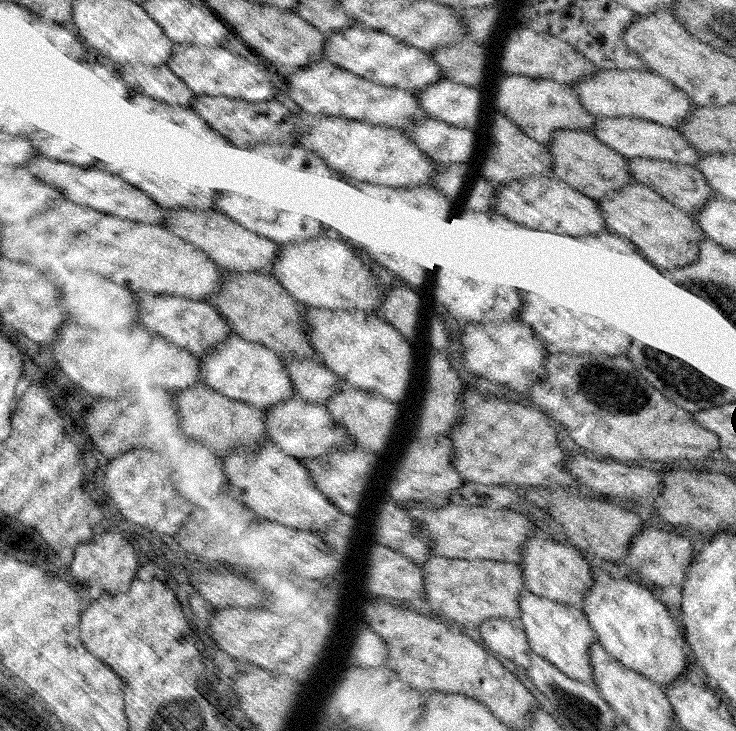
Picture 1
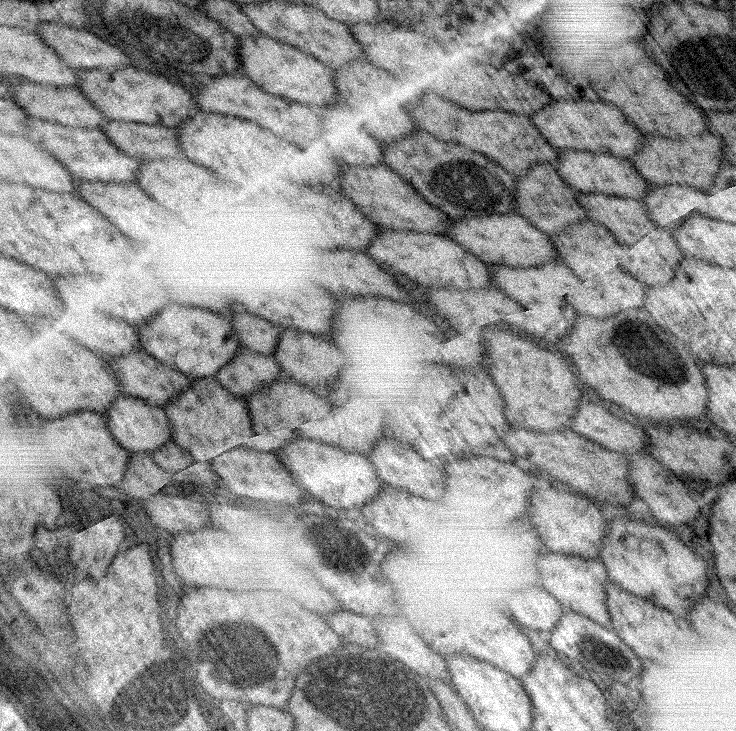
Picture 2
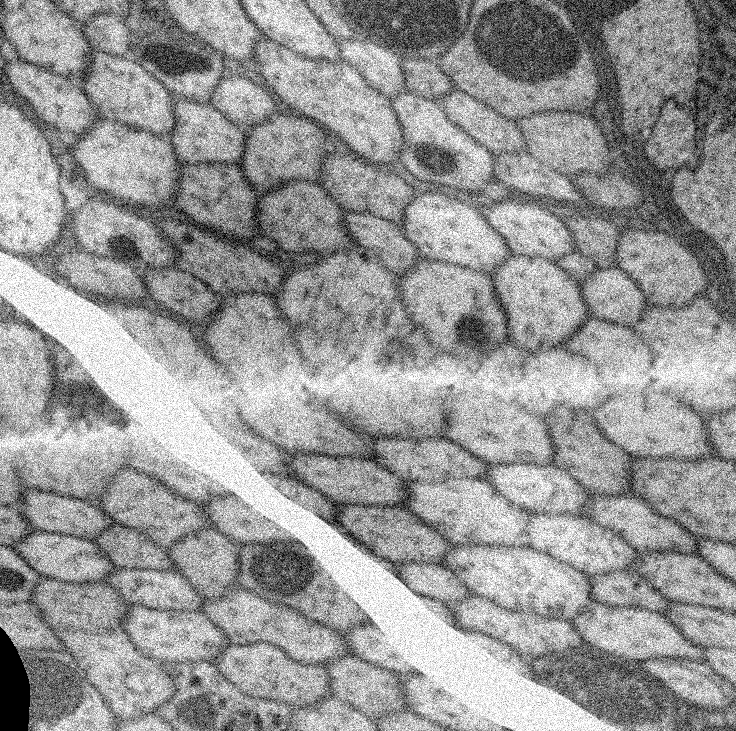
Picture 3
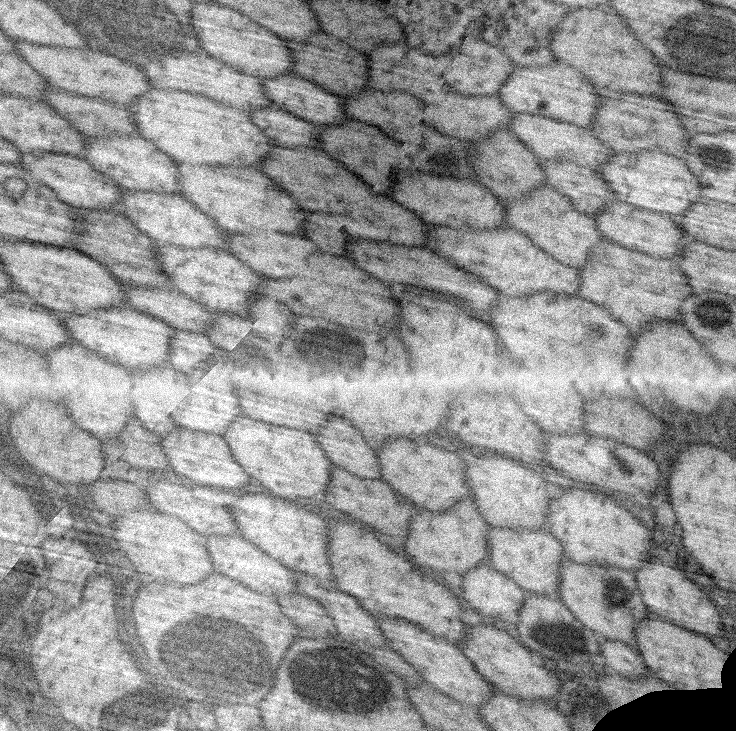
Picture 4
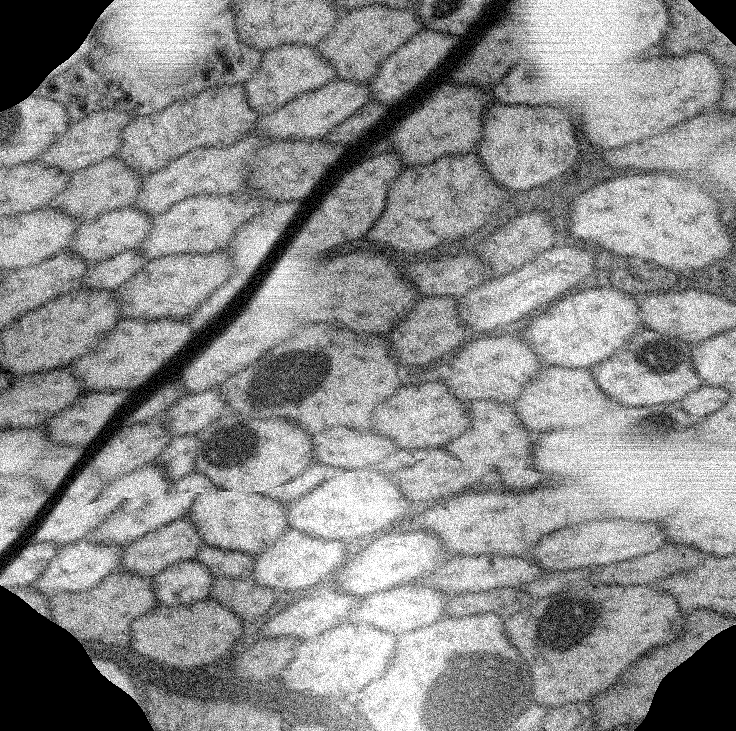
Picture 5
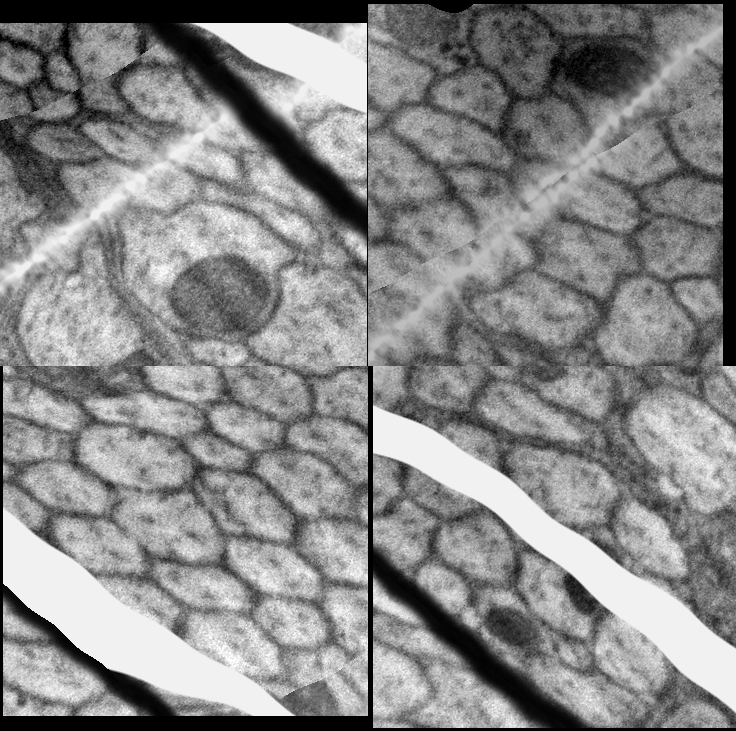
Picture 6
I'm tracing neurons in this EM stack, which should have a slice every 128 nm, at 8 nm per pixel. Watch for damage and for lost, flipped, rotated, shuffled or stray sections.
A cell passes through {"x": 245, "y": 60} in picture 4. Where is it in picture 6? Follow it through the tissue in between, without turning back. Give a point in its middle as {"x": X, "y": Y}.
{"x": 170, "y": 368}

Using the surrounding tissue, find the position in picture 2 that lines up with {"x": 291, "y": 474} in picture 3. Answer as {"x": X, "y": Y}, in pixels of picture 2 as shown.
{"x": 455, "y": 255}

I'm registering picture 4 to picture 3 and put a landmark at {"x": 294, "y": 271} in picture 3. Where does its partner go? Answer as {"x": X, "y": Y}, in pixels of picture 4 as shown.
{"x": 462, "y": 435}

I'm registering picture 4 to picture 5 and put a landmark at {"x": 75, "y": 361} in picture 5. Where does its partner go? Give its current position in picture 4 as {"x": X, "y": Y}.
{"x": 163, "y": 152}

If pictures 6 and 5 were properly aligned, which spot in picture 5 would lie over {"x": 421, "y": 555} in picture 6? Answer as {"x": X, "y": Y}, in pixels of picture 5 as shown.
{"x": 500, "y": 447}

